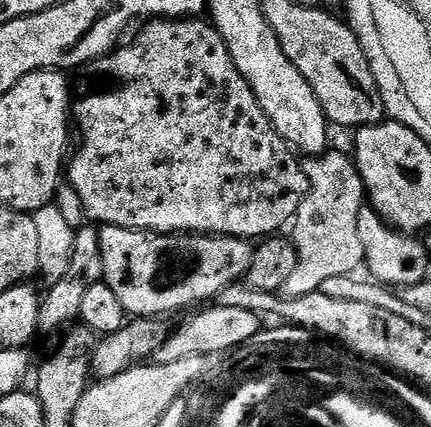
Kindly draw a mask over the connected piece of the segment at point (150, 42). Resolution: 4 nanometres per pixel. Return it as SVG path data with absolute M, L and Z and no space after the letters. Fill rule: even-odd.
M162 18L149 20L140 27L141 31L124 44L118 45L110 54L87 62L80 67L77 83L72 83L71 90L75 97L71 102L71 118L81 129L81 147L77 155L72 155L67 166L67 182L83 200L86 215L94 223L118 226L128 230L151 230L154 234L219 234L222 238L243 238L246 240L264 240L290 225L297 216L297 209L309 190L309 181L304 165L299 161L294 147L279 136L271 120L263 112L255 92L243 80L231 52L218 32L217 27L208 21L197 18Z

